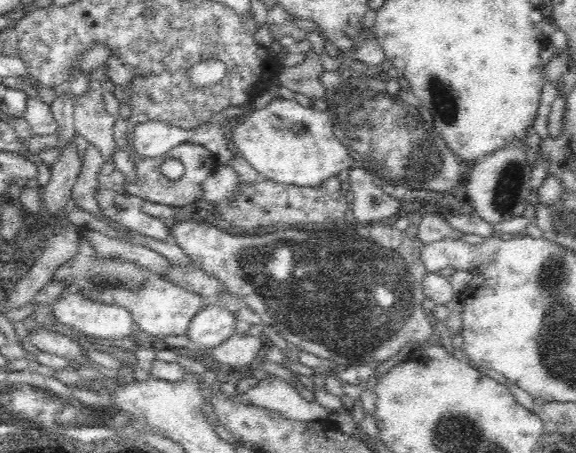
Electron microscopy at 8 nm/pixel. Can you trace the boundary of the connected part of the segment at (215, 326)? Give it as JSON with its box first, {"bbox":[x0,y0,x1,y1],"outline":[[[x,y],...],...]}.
{"bbox":[188,303,236,353],"outline":[[[210,303],[200,309],[188,325],[188,336],[192,347],[203,353],[230,340],[236,331],[235,313]]]}

